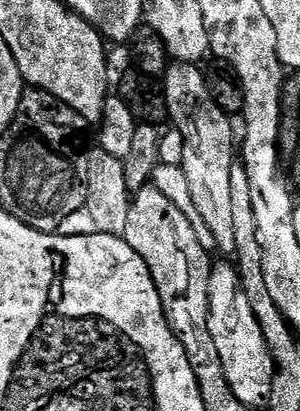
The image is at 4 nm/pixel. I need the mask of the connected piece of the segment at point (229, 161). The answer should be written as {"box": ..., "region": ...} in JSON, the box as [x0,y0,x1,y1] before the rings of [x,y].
{"box":[162,64,235,237],"region":[[[169,64],[168,72],[163,74],[162,84],[166,103],[168,104],[168,115],[171,124],[178,130],[183,139],[184,156],[182,168],[187,185],[187,196],[192,196],[192,205],[196,208],[198,216],[204,220],[204,225],[209,229],[211,236],[235,237],[233,204],[231,203],[230,171],[234,162],[232,156],[232,125],[233,123],[226,114],[216,105],[212,97],[209,78],[204,78],[195,64]]]}

